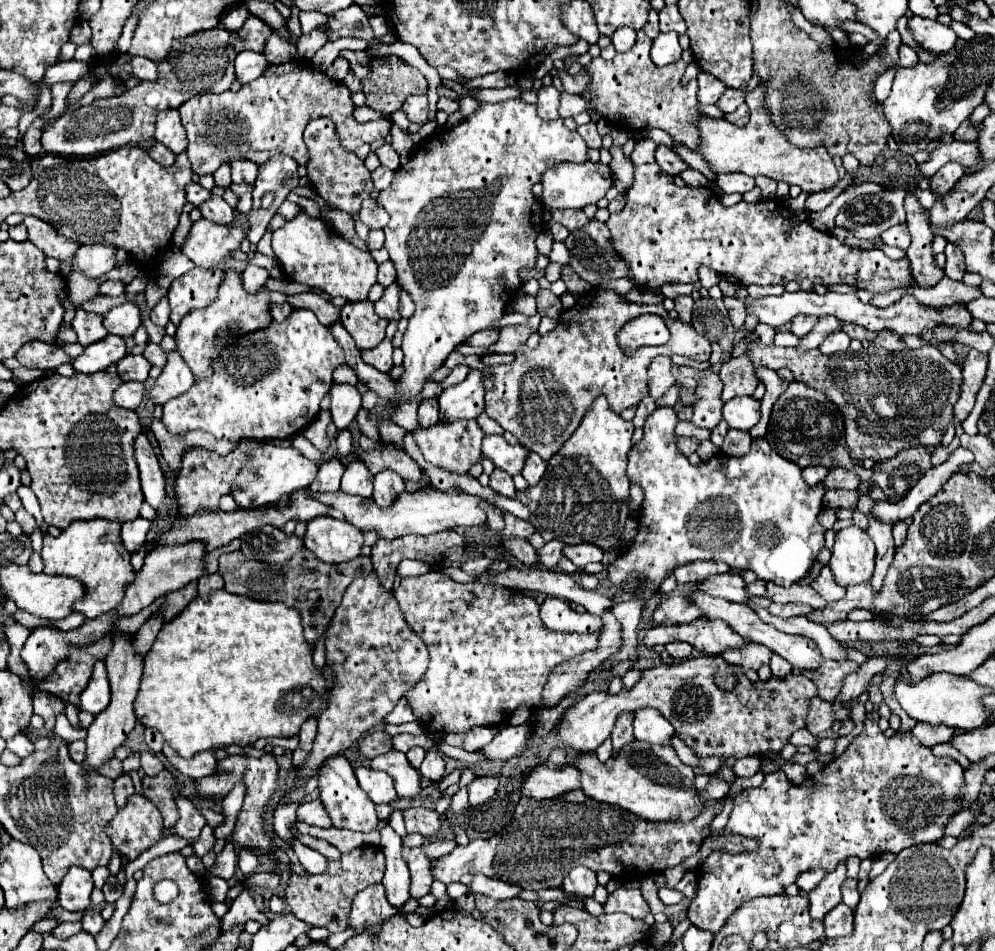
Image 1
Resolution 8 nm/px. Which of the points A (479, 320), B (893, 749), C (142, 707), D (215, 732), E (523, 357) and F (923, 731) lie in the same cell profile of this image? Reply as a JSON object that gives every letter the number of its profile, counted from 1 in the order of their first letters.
{"A":1,"B":2,"C":3,"D":3,"E":4,"F":5}

